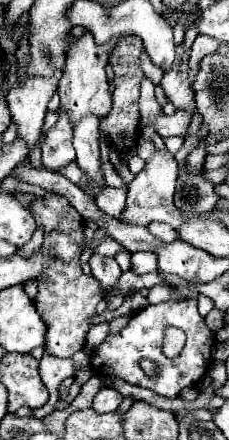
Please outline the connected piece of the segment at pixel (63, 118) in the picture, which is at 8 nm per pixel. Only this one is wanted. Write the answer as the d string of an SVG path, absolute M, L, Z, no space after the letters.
M58 109L56 125L46 133L42 143L42 167L50 171L58 171L76 159L72 147L72 123L68 113Z

